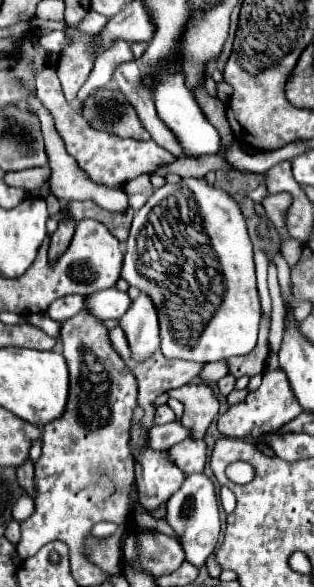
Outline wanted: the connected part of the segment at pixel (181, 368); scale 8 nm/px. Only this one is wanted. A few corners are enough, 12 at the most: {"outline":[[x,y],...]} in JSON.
{"outline":[[160,350],[134,364],[142,426],[150,428],[152,400],[192,382],[204,364],[168,360]]}

